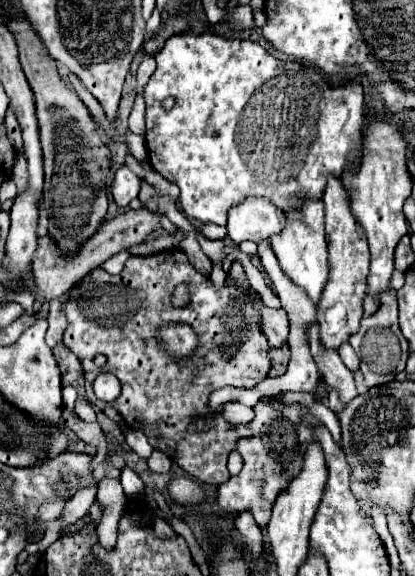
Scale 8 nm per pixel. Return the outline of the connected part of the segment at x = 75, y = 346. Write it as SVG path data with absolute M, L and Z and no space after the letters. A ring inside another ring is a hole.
M173 248L145 258L129 256L121 274L111 276L105 270L95 268L85 276L85 282L73 290L71 300L65 304L69 326L65 330L63 342L83 364L87 400L93 406L97 406L99 410L103 410L105 406L117 408L129 428L141 430L147 436L153 450L167 454L189 476L205 484L223 484L231 478L227 470L227 456L235 450L239 434L235 432L235 424L229 424L225 418L221 418L221 408L217 410L209 408L209 396L211 392L223 386L255 388L259 382L267 378L271 370L271 358L267 354L269 342L261 330L261 312L255 302L257 296L251 288L243 288L243 286L239 288L233 282L225 284L223 288L215 288L215 284L205 274L199 274L199 270L191 266L183 250ZM177 284L189 284L191 288L189 304L183 308L175 308L171 304L173 288ZM170 322L189 324L195 330L199 338L199 346L197 346L199 354L177 360L159 347L157 332L162 324ZM97 354L107 356L107 364L103 368L97 368L93 364L93 358ZM101 372L113 372L121 382L121 396L113 402L101 402L93 394L93 380ZM203 430L207 430L207 436L197 436Z

